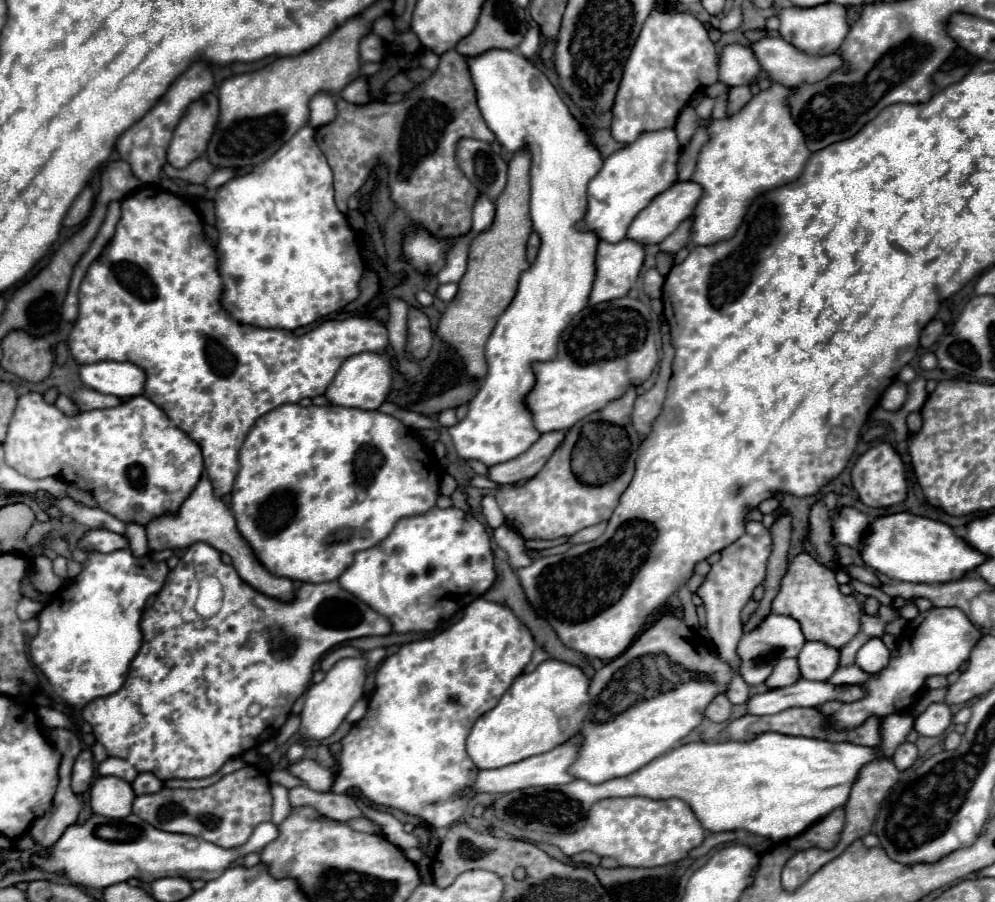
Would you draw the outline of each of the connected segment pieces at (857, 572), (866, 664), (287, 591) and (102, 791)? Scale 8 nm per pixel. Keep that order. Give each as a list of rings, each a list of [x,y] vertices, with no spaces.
[[[852,565],[852,567],[846,567],[844,571],[848,571],[850,577],[854,577],[854,579],[858,579],[858,581],[862,581],[862,583],[868,583],[868,585],[872,585],[872,587],[880,587],[880,585],[882,585],[882,583],[878,581],[876,573],[870,571],[870,569],[866,569],[866,567],[856,567],[856,565]]]
[[[880,637],[868,639],[856,653],[856,665],[862,667],[866,673],[878,673],[888,665],[888,661],[890,661],[890,651]]]
[[[208,475],[200,477],[194,491],[184,499],[184,503],[178,507],[176,513],[166,513],[166,515],[160,515],[160,517],[154,517],[152,521],[148,521],[146,523],[146,535],[148,535],[148,547],[150,549],[168,549],[168,547],[178,549],[178,547],[190,547],[190,545],[194,545],[198,541],[204,541],[204,543],[212,545],[214,549],[218,549],[220,553],[230,555],[232,565],[236,567],[240,577],[244,581],[248,581],[248,585],[252,585],[260,593],[276,597],[276,599],[286,599],[286,601],[292,599],[292,593],[294,593],[292,581],[286,579],[286,577],[272,575],[258,561],[252,547],[240,535],[240,531],[236,527],[234,513],[218,497],[212,495],[212,485],[208,481]]]
[[[98,777],[90,787],[90,805],[96,815],[108,819],[124,819],[132,813],[134,791],[120,777]]]

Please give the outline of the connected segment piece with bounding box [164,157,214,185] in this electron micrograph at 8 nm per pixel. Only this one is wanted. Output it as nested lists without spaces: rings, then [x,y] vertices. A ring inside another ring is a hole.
[[[204,157],[192,161],[192,163],[190,163],[188,167],[184,167],[184,169],[174,169],[174,167],[168,165],[168,163],[164,165],[164,173],[166,173],[168,177],[172,177],[172,179],[182,179],[182,181],[190,181],[190,183],[196,183],[196,185],[204,183],[204,181],[210,177],[212,171],[214,171],[212,165],[208,165],[208,161],[204,161]]]

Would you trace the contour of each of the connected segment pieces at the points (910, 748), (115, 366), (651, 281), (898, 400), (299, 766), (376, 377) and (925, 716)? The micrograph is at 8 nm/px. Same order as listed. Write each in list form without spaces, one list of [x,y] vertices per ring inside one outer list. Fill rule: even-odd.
[[[904,741],[902,745],[898,745],[892,761],[894,761],[894,765],[896,765],[900,771],[904,771],[904,769],[912,767],[916,759],[918,759],[918,749],[916,749],[916,745]]]
[[[98,361],[80,365],[80,379],[84,387],[120,399],[130,399],[144,391],[144,373],[132,363]]]
[[[656,267],[648,269],[644,275],[644,293],[652,299],[658,299],[662,295],[662,285],[664,285],[664,277],[658,273]]]
[[[894,381],[894,383],[886,389],[886,393],[884,393],[882,401],[880,401],[880,407],[882,407],[882,409],[888,409],[888,411],[896,411],[896,409],[900,409],[900,407],[904,405],[906,395],[908,395],[906,383]]]
[[[300,759],[288,767],[288,771],[296,777],[300,777],[310,789],[314,791],[328,791],[334,783],[334,773],[322,767],[314,759]]]
[[[360,353],[352,355],[342,363],[334,381],[328,385],[324,397],[330,405],[342,407],[358,407],[358,409],[378,409],[390,391],[392,385],[392,363],[388,355],[374,355],[374,353]]]
[[[932,703],[916,721],[914,721],[914,729],[920,735],[926,737],[936,737],[942,735],[948,727],[952,725],[952,711],[946,703]]]

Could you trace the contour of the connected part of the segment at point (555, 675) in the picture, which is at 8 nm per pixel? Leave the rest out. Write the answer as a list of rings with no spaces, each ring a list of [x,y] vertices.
[[[546,659],[540,663],[532,673],[522,673],[516,677],[516,681],[510,685],[510,689],[502,695],[498,705],[484,715],[476,719],[472,725],[472,731],[466,739],[466,753],[474,761],[478,769],[498,769],[512,763],[518,763],[522,759],[528,759],[532,755],[546,753],[548,749],[554,749],[572,737],[576,733],[576,725],[580,725],[580,717],[588,713],[588,677],[580,673],[574,665]]]

